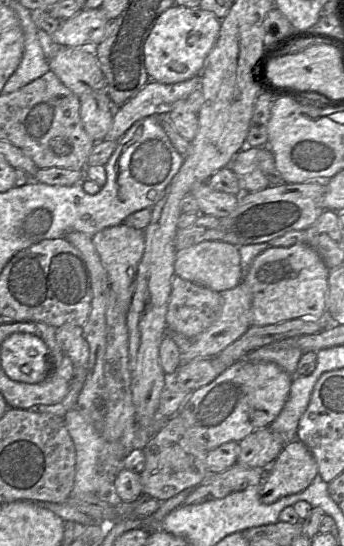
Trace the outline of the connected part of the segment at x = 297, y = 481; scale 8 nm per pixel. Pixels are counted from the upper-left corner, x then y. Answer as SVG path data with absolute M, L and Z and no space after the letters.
M295 439L285 445L268 468L259 489L260 501L272 504L282 497L304 491L318 474L317 462L310 450Z

